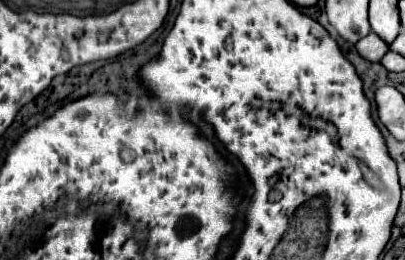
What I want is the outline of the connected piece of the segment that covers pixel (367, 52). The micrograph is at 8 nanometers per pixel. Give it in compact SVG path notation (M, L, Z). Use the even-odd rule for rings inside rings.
M374 33L366 35L364 39L360 39L354 47L356 47L360 57L364 57L366 61L372 61L372 63L380 61L382 55L388 51L388 45L384 41L380 41L380 37L374 35Z

